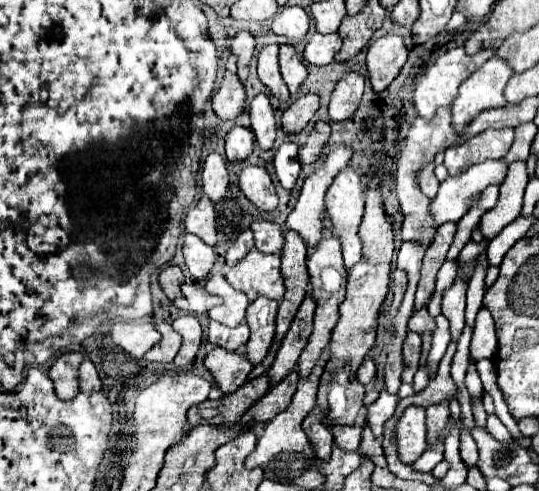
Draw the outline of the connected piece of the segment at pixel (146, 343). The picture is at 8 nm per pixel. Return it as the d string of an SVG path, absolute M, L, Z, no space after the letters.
M118 321L112 325L110 333L114 343L134 359L142 359L144 353L160 341L160 333L154 329L152 323Z

